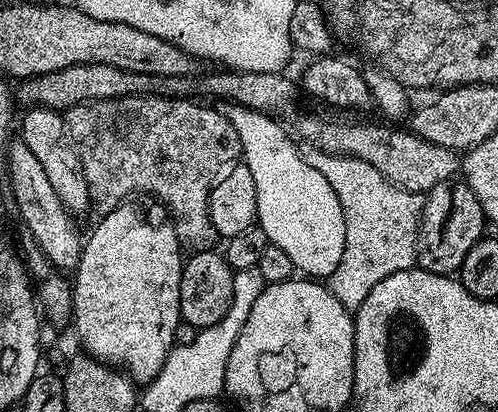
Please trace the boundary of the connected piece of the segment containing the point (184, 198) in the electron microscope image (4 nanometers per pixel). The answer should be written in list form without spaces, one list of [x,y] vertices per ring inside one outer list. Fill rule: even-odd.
[[[127,95],[125,98],[84,102],[64,111],[69,138],[79,156],[79,164],[83,164],[83,176],[87,176],[90,207],[104,216],[134,196],[152,196],[169,211],[177,239],[186,251],[210,249],[215,235],[209,219],[209,193],[213,191],[214,182],[242,157],[242,153],[239,132],[231,120],[227,120],[220,109],[212,110],[209,106],[212,105],[187,98]],[[181,146],[185,146],[185,162],[181,162]]]

